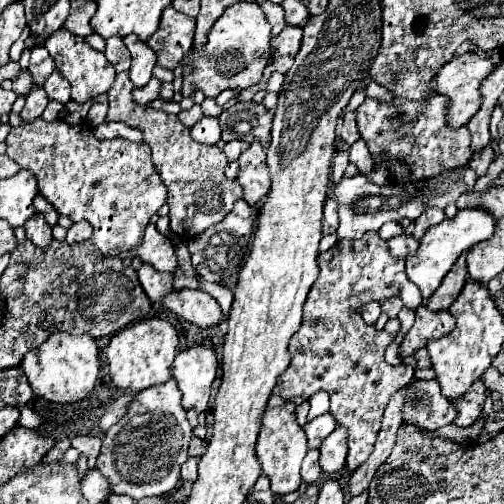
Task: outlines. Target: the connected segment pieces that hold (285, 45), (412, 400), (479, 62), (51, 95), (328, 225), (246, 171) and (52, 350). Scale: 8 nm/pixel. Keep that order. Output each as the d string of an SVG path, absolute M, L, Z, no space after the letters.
M284 26L284 30L272 38L270 46L276 54L296 56L300 50L300 40L302 40L302 28L300 26Z
M414 380L406 392L406 406L402 408L404 424L414 424L424 430L438 430L452 424L456 410L442 398L436 380Z
M468 52L462 56L454 56L452 60L448 60L438 76L436 76L436 86L434 92L442 94L448 98L448 114L446 114L446 122L450 128L460 128L464 124L468 124L468 120L478 112L480 104L482 104L482 94L478 90L480 82L494 70L494 62L490 58L484 58L478 52Z
M54 70L54 74L46 80L44 90L48 94L48 100L56 100L60 104L70 102L70 84L62 78L62 74L58 70Z
M334 198L326 200L324 206L324 222L322 222L322 234L332 234L338 228L338 202L334 202Z
M256 140L238 158L238 164L240 164L240 172L236 174L236 182L244 188L244 200L248 204L260 202L270 192L270 172L266 166L266 150Z
M66 332L52 334L38 350L30 350L20 368L24 370L34 394L48 402L70 404L84 400L96 386L100 360L96 340L90 336L72 336Z

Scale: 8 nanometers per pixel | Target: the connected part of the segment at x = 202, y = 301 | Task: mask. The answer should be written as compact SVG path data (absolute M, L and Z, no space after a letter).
M202 290L172 292L162 300L162 304L176 316L180 316L200 328L218 326L224 320L224 312L220 308L220 304Z

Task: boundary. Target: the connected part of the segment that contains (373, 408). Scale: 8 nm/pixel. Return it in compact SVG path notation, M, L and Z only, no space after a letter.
M376 232L364 234L360 240L340 240L334 248L318 256L318 266L320 276L304 304L302 328L290 338L292 362L278 378L274 394L286 402L296 396L308 400L324 388L330 394L330 414L338 424L348 428L350 450L346 468L354 472L374 450L390 396L408 386L414 378L412 366L390 366L384 362L384 350L394 340L394 334L382 332L382 338L376 338L376 326L360 318L360 308L372 300L400 296L404 306L416 310L424 304L424 298L418 286L408 280L404 260L394 258L386 248L386 240L378 238Z

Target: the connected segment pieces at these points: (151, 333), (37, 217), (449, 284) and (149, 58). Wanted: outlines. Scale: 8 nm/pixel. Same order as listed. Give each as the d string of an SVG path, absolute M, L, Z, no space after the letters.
M146 318L126 326L122 332L112 336L106 348L108 372L118 388L140 392L154 384L166 382L170 378L170 364L174 362L178 348L178 334L174 326L162 318Z
M34 214L24 224L24 230L26 230L26 238L36 246L48 246L52 242L52 228L46 224L42 214Z
M462 254L462 258L458 258L458 262L452 266L450 274L446 274L446 278L442 280L440 288L428 298L426 308L430 308L430 310L448 310L450 304L460 294L466 278L468 278L468 274L466 274L466 254Z
M128 34L124 38L126 48L132 54L132 68L130 68L130 80L136 88L142 88L148 84L148 80L152 78L152 68L156 66L156 54L154 50L142 42L136 34Z

